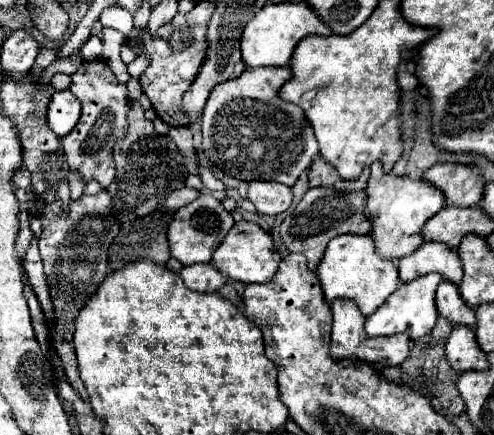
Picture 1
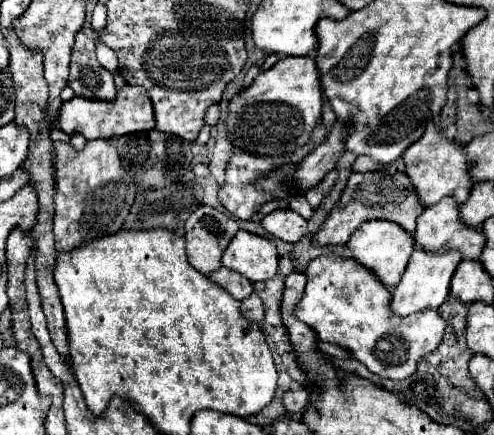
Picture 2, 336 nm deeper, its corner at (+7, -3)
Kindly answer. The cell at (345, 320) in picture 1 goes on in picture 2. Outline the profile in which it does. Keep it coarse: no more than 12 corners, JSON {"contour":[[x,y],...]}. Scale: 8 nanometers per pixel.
{"contour":[[352,257],[306,269],[296,317],[372,373],[408,379],[448,323],[392,315]]}

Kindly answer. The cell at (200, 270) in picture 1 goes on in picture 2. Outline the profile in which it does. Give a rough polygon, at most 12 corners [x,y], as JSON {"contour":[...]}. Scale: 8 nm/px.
{"contour":[[220,267],[210,275],[234,299],[242,301],[252,295],[252,283]]}

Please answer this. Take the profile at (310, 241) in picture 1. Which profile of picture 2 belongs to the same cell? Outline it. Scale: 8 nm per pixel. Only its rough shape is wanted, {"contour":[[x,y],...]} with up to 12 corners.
{"contour":[[352,173],[314,245],[344,245],[370,219],[414,233],[408,175]]}

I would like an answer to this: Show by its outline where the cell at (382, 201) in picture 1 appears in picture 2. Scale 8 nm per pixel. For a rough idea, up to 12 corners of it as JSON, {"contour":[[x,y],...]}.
{"contour":[[434,123],[402,155],[424,205],[464,203],[464,145]]}

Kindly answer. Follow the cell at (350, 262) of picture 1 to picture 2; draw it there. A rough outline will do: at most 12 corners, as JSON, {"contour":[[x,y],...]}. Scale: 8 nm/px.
{"contour":[[384,219],[362,223],[348,249],[394,289],[412,233]]}

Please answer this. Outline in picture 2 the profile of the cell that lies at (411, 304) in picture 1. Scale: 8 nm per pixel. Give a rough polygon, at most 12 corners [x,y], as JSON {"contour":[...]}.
{"contour":[[416,249],[392,291],[398,317],[438,309],[462,261]]}

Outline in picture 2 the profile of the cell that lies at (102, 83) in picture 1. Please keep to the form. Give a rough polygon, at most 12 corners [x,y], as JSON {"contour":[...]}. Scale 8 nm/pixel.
{"contour":[[82,31],[72,49],[68,85],[86,99],[112,101],[112,73]]}

